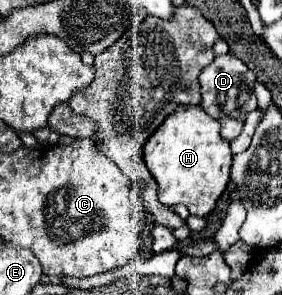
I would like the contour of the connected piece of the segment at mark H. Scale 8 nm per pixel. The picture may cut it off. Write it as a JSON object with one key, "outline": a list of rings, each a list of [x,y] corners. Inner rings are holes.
{"outline":[[[181,106],[169,116],[145,146],[145,162],[159,184],[159,202],[163,206],[185,204],[193,216],[213,212],[219,196],[225,192],[233,164],[229,142],[219,138],[219,126],[201,112],[199,106]]]}

